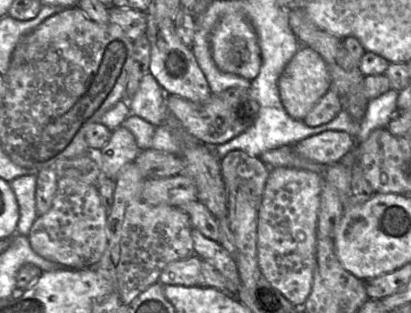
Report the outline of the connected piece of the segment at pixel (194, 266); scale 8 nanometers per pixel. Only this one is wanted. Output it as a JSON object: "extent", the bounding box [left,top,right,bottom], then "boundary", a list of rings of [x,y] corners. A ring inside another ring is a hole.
{"extent":[159,254,202,285],"boundary":[[[196,254],[172,261],[160,273],[159,282],[162,285],[201,285],[201,263],[202,259]]]}

